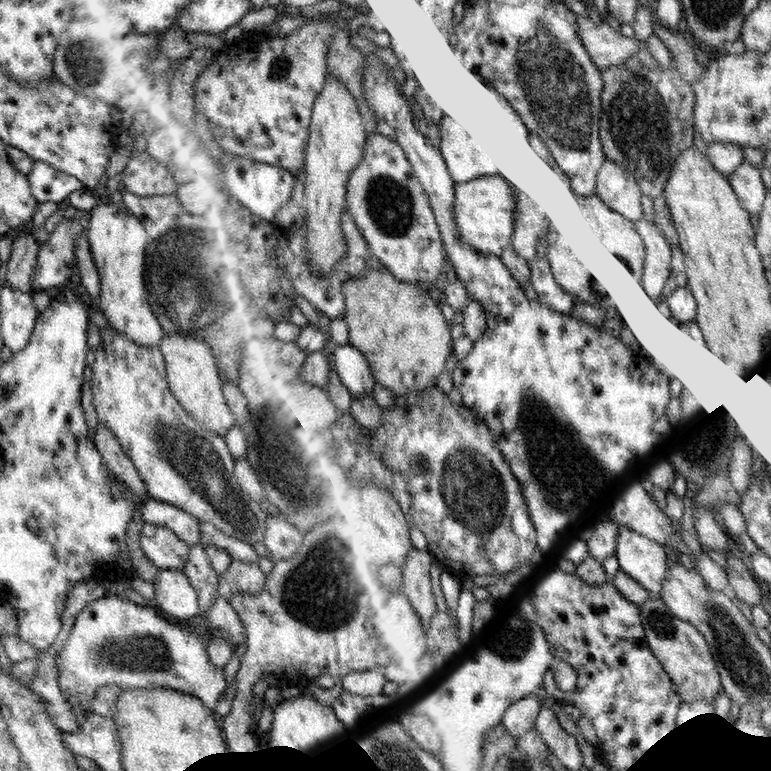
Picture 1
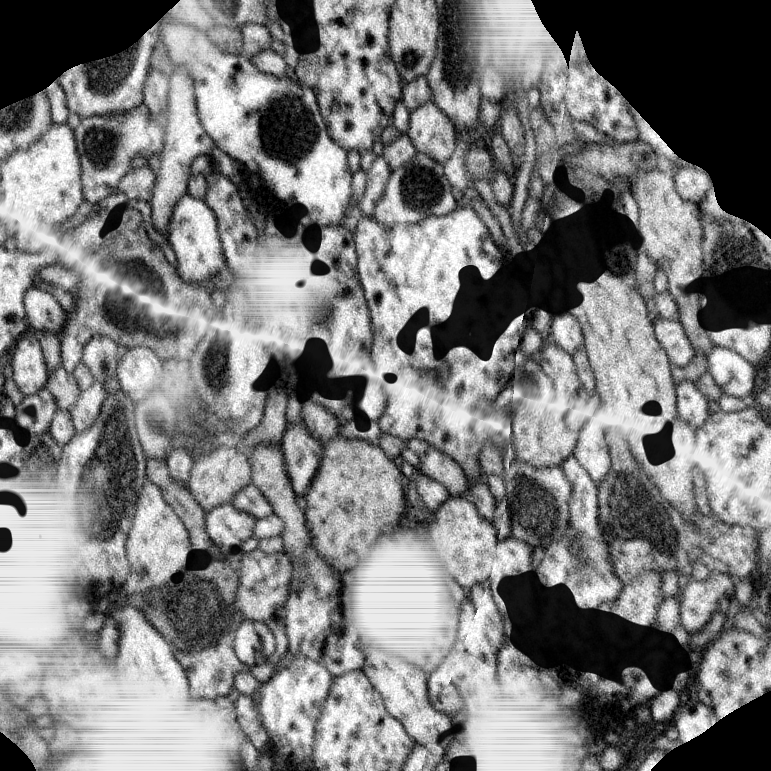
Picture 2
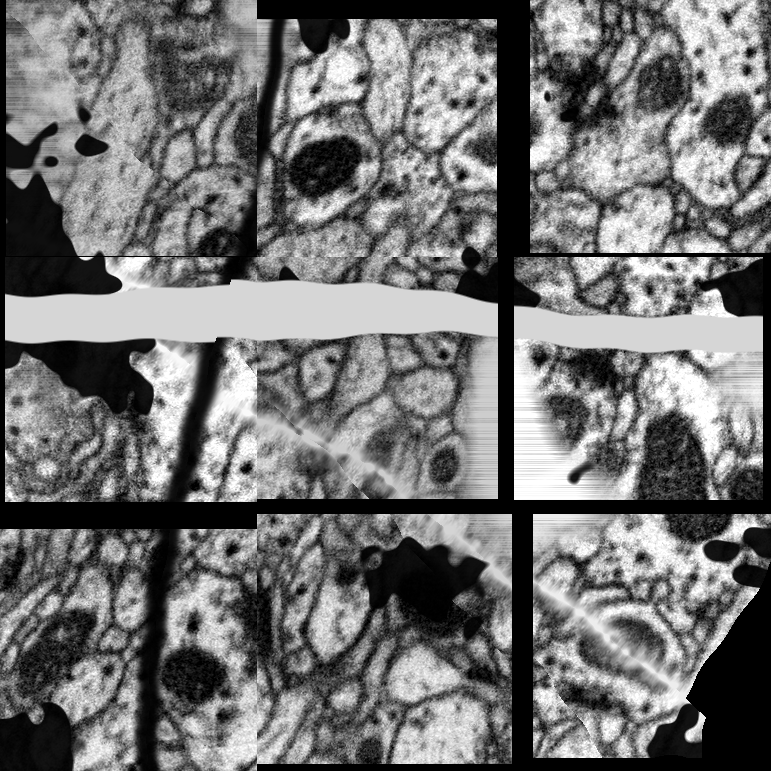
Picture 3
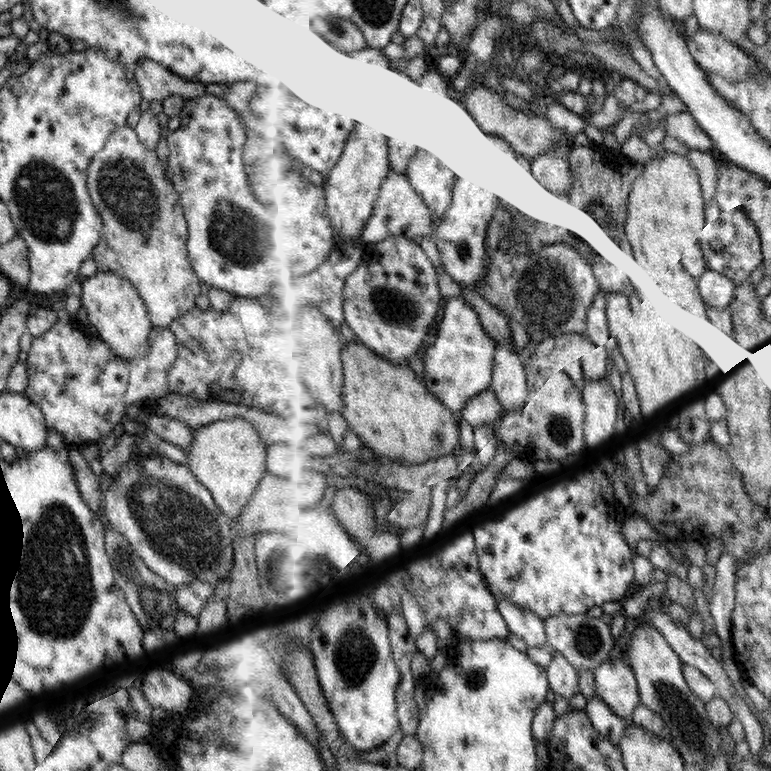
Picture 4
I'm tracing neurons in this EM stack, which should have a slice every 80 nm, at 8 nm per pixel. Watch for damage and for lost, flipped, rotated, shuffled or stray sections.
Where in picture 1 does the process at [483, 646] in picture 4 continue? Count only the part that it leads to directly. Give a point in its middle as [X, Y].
[495, 653]

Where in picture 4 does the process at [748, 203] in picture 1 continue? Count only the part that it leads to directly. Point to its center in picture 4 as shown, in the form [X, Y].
[715, 289]

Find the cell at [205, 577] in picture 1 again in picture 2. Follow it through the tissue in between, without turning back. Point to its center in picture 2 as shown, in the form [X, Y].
[63, 391]

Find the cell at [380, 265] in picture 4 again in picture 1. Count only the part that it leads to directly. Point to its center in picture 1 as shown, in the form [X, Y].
[382, 196]

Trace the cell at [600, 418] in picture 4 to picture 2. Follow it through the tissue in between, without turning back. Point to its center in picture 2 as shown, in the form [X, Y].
[557, 364]

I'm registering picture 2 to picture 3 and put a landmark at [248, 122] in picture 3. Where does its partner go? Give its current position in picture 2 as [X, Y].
[557, 519]

